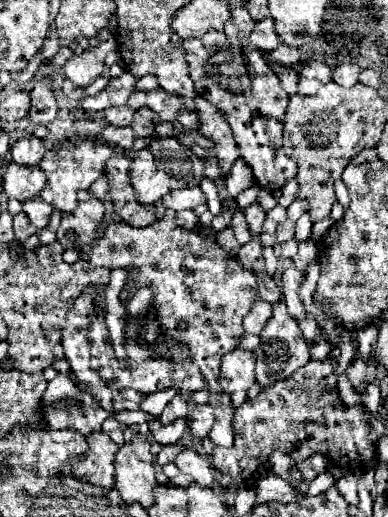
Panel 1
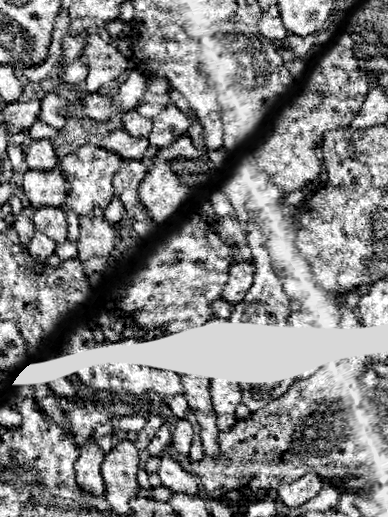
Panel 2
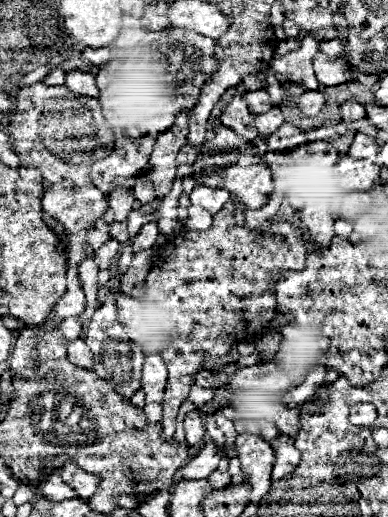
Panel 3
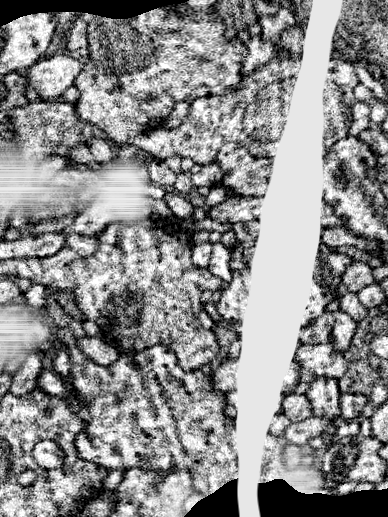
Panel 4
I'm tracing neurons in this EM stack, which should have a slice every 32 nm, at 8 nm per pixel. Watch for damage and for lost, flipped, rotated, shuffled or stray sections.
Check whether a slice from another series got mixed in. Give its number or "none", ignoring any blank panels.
none

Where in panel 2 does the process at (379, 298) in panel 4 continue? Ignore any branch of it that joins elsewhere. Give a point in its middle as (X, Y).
(151, 105)

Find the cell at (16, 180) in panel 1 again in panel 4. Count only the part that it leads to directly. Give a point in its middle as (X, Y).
(323, 394)

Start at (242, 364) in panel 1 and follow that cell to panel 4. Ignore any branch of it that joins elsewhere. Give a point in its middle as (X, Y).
(47, 242)

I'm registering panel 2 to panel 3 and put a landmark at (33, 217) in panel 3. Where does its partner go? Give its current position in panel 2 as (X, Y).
(334, 183)

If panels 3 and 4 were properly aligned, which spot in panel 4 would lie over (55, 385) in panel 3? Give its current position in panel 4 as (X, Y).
(16, 147)

